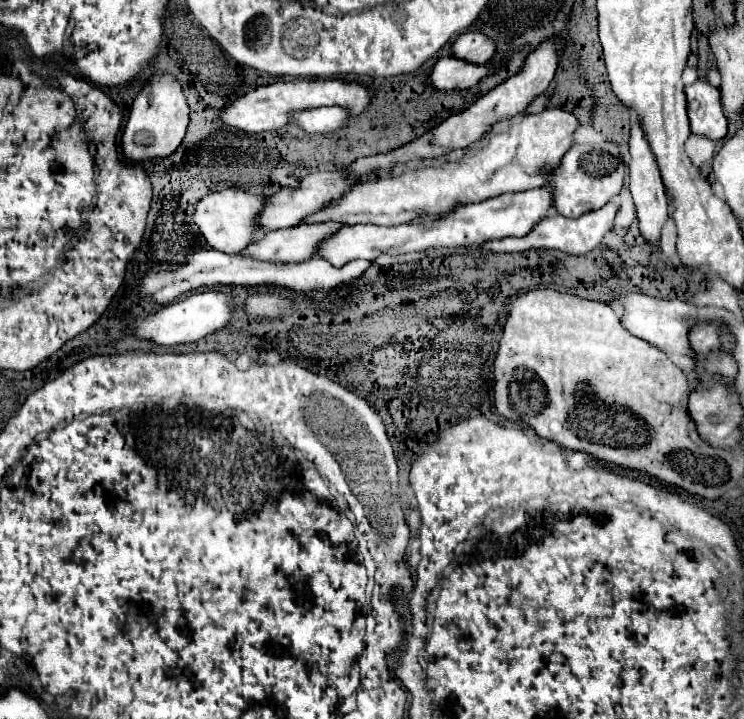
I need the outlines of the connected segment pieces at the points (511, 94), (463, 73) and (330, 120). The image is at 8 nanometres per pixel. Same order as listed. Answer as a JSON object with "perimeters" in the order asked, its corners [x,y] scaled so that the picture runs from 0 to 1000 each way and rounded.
{"perimeters":[[[[741,50],[735,56],[730,56],[719,70],[711,72],[711,78],[706,81],[700,97],[692,106],[684,106],[679,114],[673,114],[671,120],[665,120],[660,128],[655,128],[649,136],[644,136],[633,150],[603,161],[595,172],[590,172],[585,181],[569,186],[566,192],[550,197],[547,203],[528,209],[523,214],[509,214],[509,217],[493,217],[493,220],[483,220],[477,223],[466,236],[474,236],[477,242],[488,242],[491,236],[520,236],[534,231],[536,225],[560,225],[560,223],[571,223],[571,220],[585,220],[585,217],[595,217],[601,211],[609,209],[620,209],[633,203],[636,197],[647,195],[649,186],[655,186],[660,181],[660,175],[671,167],[679,164],[690,164],[695,159],[703,159],[706,150],[727,131],[735,125],[735,120],[741,117],[741,111],[746,108],[749,92],[751,92],[751,75],[757,72],[759,58],[754,50]]],[[[598,78],[582,89],[577,100],[577,120],[587,125],[622,125],[641,117],[660,97],[663,92],[657,89],[638,92],[638,89],[628,89],[622,83]]],[[[453,147],[445,150],[421,150],[394,159],[394,170],[402,172],[415,186],[442,186],[453,178],[464,175],[469,167],[469,156]]]]}

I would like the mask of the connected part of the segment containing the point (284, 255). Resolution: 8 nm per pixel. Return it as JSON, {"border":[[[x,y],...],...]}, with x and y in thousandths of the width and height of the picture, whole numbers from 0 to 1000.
{"border":[[[456,309],[405,312],[359,323],[332,342],[327,353],[364,364],[410,364],[426,353],[426,342],[458,320]]]}

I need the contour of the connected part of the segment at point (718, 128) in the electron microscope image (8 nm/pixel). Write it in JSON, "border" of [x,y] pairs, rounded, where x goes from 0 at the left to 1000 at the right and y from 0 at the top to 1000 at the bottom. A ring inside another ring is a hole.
{"border":[[[948,111],[921,122],[923,156],[929,170],[929,184],[942,186],[953,195],[969,195],[977,186],[977,164],[969,153],[966,125],[953,120]]]}

